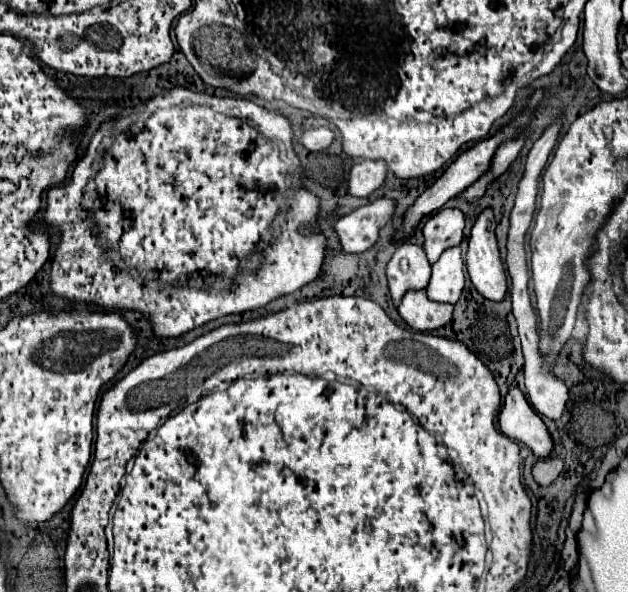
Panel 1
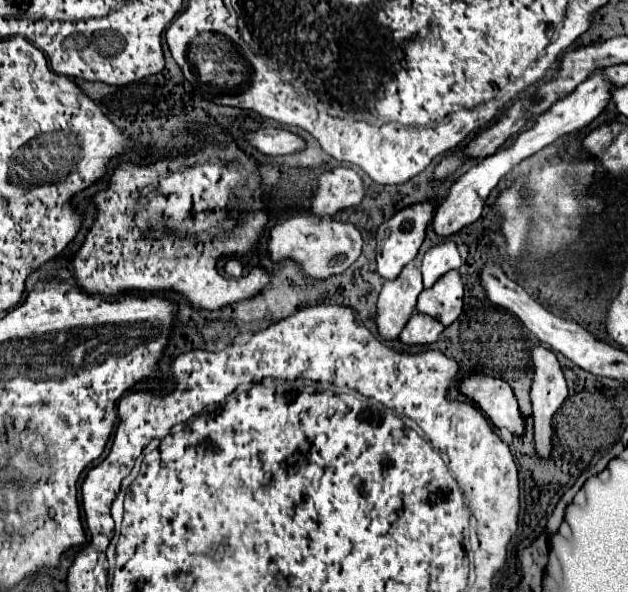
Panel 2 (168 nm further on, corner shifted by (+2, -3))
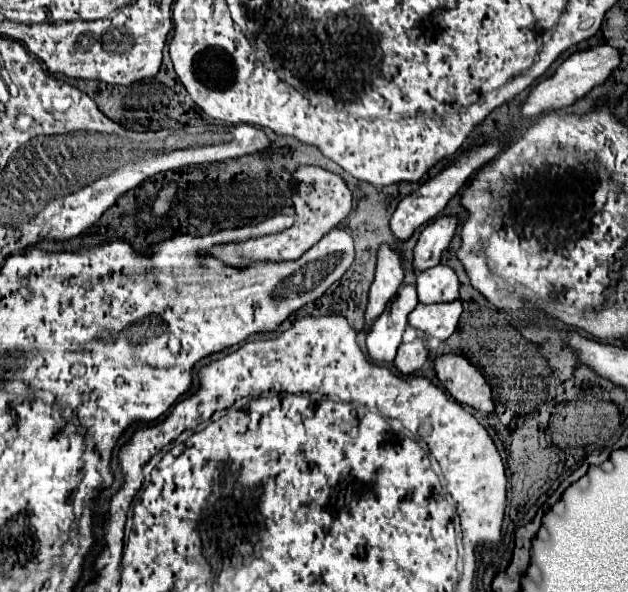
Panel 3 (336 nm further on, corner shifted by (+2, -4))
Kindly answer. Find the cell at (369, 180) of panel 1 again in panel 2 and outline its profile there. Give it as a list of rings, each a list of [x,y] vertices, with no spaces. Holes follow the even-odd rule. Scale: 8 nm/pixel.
[[[335,167],[319,177],[311,211],[319,217],[335,215],[345,207],[355,207],[365,197],[365,185],[357,171],[349,167]]]

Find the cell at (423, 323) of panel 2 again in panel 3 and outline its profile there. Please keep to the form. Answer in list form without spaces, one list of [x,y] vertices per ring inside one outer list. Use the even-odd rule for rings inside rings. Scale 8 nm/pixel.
[[[417,338],[411,344],[401,344],[397,350],[397,358],[393,360],[395,368],[403,374],[403,376],[411,376],[415,372],[421,370],[421,366],[425,364],[425,360],[429,358],[429,352],[423,346],[423,340]]]

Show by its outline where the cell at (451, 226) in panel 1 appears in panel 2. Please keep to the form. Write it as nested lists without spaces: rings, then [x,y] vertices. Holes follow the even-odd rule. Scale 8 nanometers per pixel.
[[[445,239],[441,243],[435,243],[425,255],[421,263],[423,273],[423,285],[431,287],[441,275],[445,275],[451,269],[461,267],[461,255],[457,249],[457,243],[451,239]]]

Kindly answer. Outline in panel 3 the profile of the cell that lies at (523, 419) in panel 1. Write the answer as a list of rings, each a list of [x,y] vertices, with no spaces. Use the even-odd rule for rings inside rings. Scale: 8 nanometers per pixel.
[[[437,354],[433,364],[437,380],[459,404],[467,404],[481,412],[495,410],[489,384],[481,376],[481,372],[475,366],[471,366],[463,356]]]

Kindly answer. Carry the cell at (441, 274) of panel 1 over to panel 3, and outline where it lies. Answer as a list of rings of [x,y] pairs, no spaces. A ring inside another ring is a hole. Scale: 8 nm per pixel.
[[[459,300],[451,304],[431,304],[431,306],[419,304],[409,314],[409,326],[419,330],[427,338],[437,338],[443,342],[455,332],[459,316],[461,316]]]

